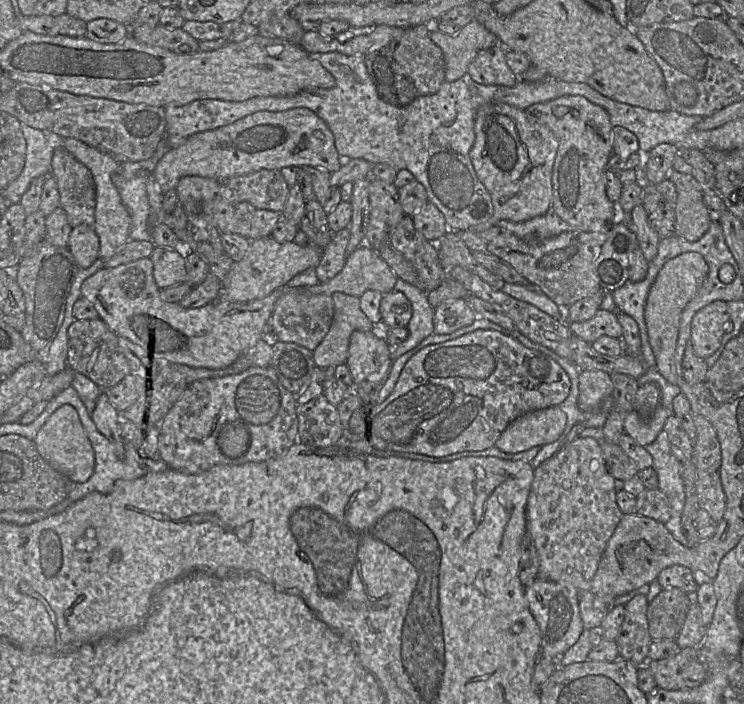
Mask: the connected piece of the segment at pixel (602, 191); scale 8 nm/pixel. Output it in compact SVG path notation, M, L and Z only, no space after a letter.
M580 95L551 96L529 107L541 113L539 117L546 117L546 123L559 139L559 147L555 159L555 173L553 178L553 195L561 201L563 206L573 213L574 218L601 218L603 207L609 206L606 198L608 174L615 163L613 150L613 126L606 109L592 103Z

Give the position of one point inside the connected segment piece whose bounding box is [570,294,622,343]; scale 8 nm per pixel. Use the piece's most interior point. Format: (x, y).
(604, 322)

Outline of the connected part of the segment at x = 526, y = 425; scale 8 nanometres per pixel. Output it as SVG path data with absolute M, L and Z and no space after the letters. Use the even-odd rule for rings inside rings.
M560 406L534 410L512 421L496 442L502 452L516 454L557 441L563 434L567 416Z

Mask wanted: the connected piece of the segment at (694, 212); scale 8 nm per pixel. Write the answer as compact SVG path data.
M672 169L669 177L657 185L669 201L675 203L675 232L688 241L697 241L714 221L703 200L703 187L692 175Z

